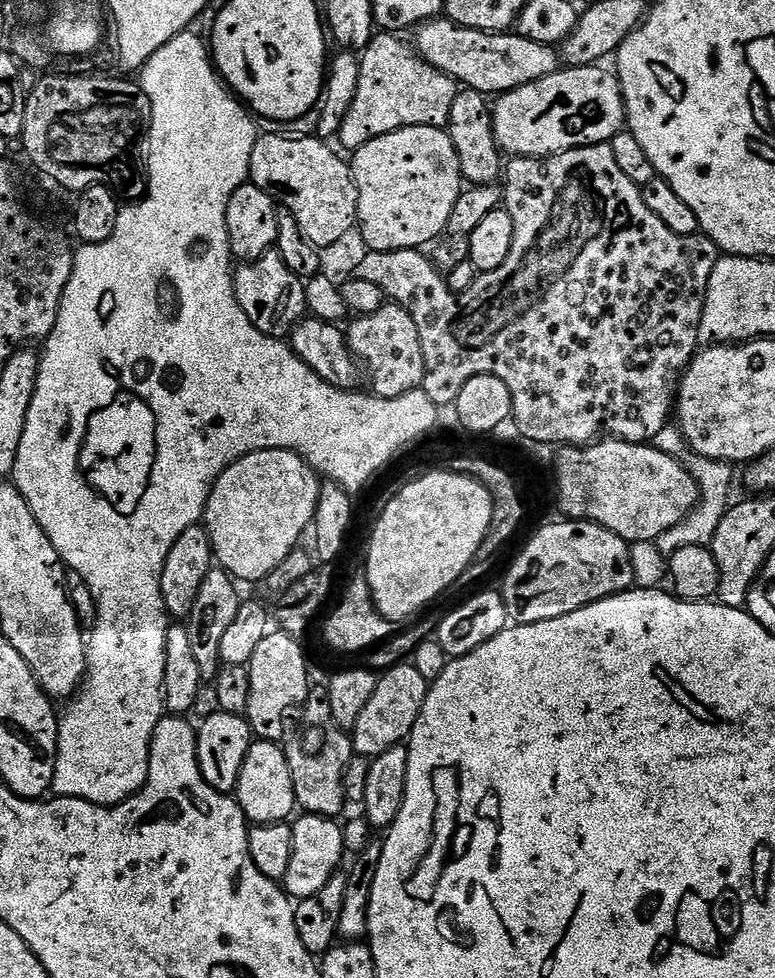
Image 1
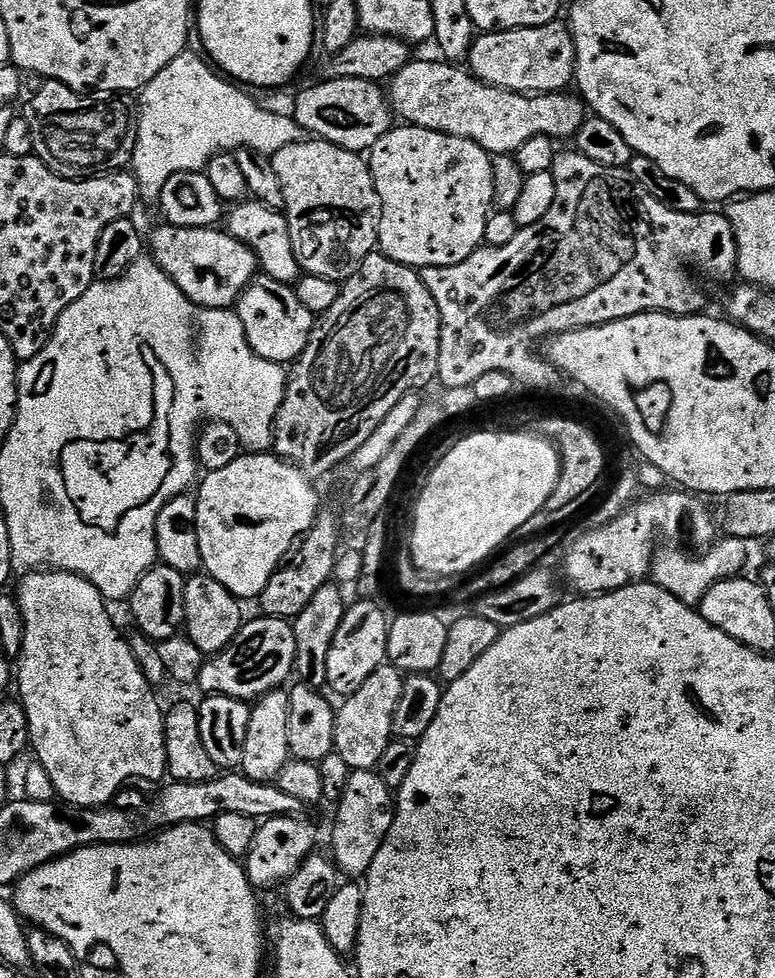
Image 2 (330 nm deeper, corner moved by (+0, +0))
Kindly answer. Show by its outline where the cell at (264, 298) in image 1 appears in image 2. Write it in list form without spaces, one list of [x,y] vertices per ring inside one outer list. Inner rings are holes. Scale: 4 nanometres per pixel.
[[[167,222],[161,225],[153,230],[152,236],[150,232],[150,255],[156,265],[192,304],[201,308],[231,309],[258,275],[254,250],[216,226],[177,228]]]

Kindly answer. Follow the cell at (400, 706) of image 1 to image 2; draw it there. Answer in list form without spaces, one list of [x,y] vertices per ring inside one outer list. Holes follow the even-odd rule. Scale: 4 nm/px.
[[[387,662],[378,666],[362,686],[352,696],[343,697],[342,703],[336,708],[336,725],[334,726],[335,751],[342,754],[346,766],[357,772],[375,769],[377,762],[386,751],[386,746],[394,738],[394,710],[398,710],[398,698],[402,698],[402,686],[405,673]]]

